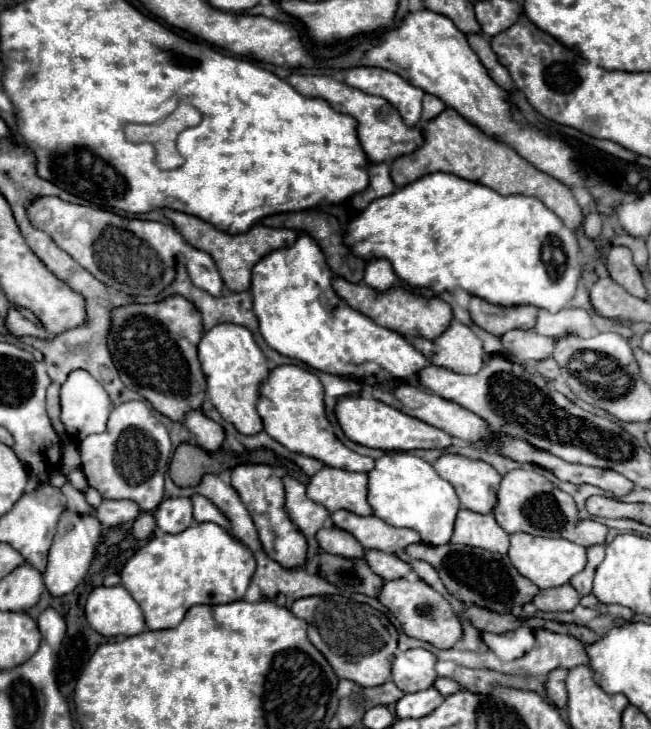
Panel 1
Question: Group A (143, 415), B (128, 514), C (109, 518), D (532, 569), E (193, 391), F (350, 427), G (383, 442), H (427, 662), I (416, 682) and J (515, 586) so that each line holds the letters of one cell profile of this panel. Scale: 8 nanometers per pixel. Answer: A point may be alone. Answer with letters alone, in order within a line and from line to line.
A
B C
D
E
F G
H I
J

